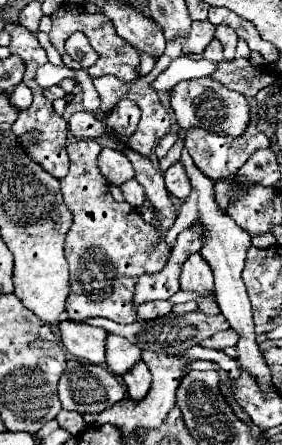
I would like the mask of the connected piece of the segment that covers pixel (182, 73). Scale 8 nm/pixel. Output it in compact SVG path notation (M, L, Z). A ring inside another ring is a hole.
M181 56L175 62L171 62L169 68L151 82L151 88L157 92L163 92L163 90L173 88L181 80L211 76L215 70L217 70L217 62L213 62L213 60L205 60L205 58L191 60L189 56Z

